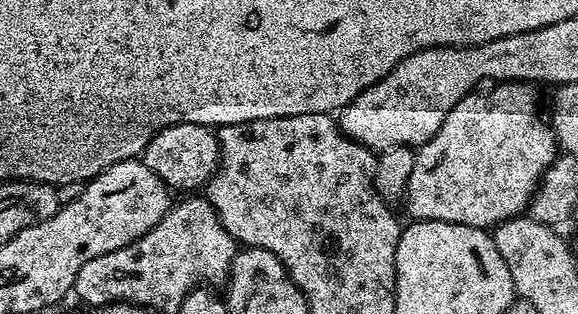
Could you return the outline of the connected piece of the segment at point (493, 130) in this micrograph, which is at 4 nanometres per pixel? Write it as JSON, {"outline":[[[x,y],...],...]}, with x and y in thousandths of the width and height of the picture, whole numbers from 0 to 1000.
{"outline":[[[862,264],[849,274],[843,303],[827,303],[829,296],[815,296],[806,303],[791,334],[782,344],[768,373],[768,398],[761,398],[761,411],[754,424],[754,436],[747,436],[734,465],[721,471],[716,497],[716,522],[713,525],[713,564],[706,564],[706,589],[702,592],[702,618],[699,624],[699,650],[702,646],[702,672],[711,688],[711,701],[725,697],[753,697],[754,704],[775,704],[789,717],[817,717],[818,723],[832,723],[836,729],[853,729],[874,697],[898,694],[915,662],[917,634],[924,624],[924,608],[931,596],[931,580],[941,564],[941,551],[958,519],[969,490],[965,452],[958,446],[958,424],[952,414],[950,389],[943,376],[931,369],[931,303],[922,274],[915,264]]]}

